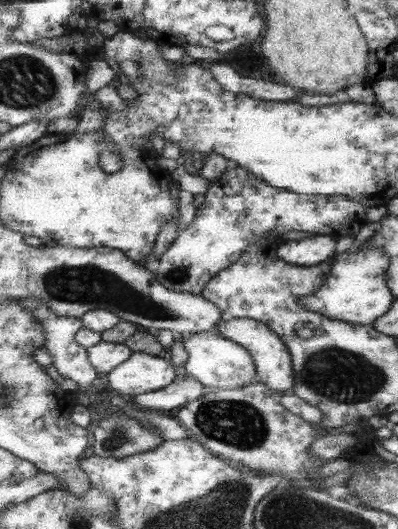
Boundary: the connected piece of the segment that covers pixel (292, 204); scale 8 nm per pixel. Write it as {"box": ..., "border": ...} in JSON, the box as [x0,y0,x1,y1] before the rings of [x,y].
{"box":[156,166,370,294],"border":[[[240,166],[227,168],[224,175],[210,185],[204,195],[205,200],[197,208],[196,217],[192,223],[179,230],[180,235],[158,259],[159,267],[156,272],[158,281],[168,289],[182,293],[203,294],[210,280],[222,270],[240,261],[242,254],[250,245],[269,243],[267,237],[273,231],[276,231],[276,235],[283,235],[286,231],[308,231],[308,233],[329,235],[338,239],[356,237],[360,229],[366,223],[370,223],[366,219],[366,205],[363,203],[352,201],[344,196],[307,196],[288,189],[278,189]]]}

